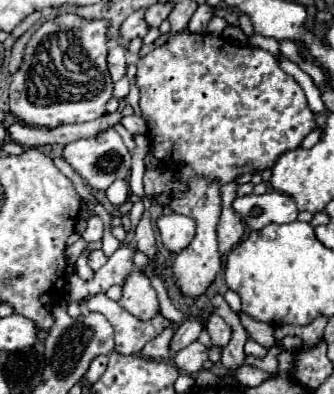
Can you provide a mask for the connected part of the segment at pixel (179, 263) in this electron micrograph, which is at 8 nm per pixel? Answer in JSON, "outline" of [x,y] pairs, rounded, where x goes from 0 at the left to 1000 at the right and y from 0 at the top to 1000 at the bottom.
{"outline":[[[515,79],[503,104],[467,119],[431,150],[413,150],[413,226],[419,282],[443,312],[443,353],[455,393],[509,429],[533,459],[563,470],[557,485],[527,485],[509,510],[509,530],[539,546],[563,546],[587,561],[587,596],[575,617],[521,662],[521,708],[551,749],[593,754],[641,713],[665,678],[665,652],[647,622],[647,571],[662,543],[659,475],[737,434],[790,434],[814,424],[814,409],[862,378],[898,373],[904,353],[946,322],[940,287],[922,272],[904,221],[856,190],[814,135],[725,119],[677,104],[671,94],[623,84]]]}

